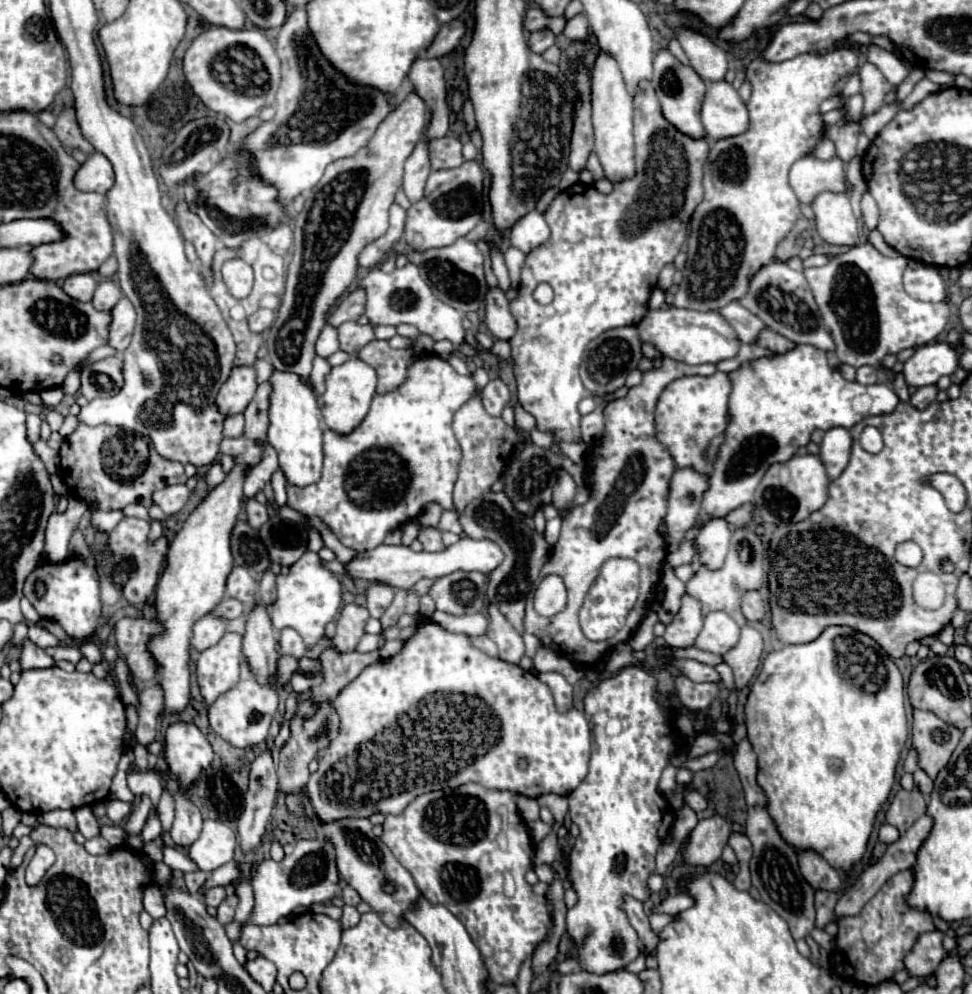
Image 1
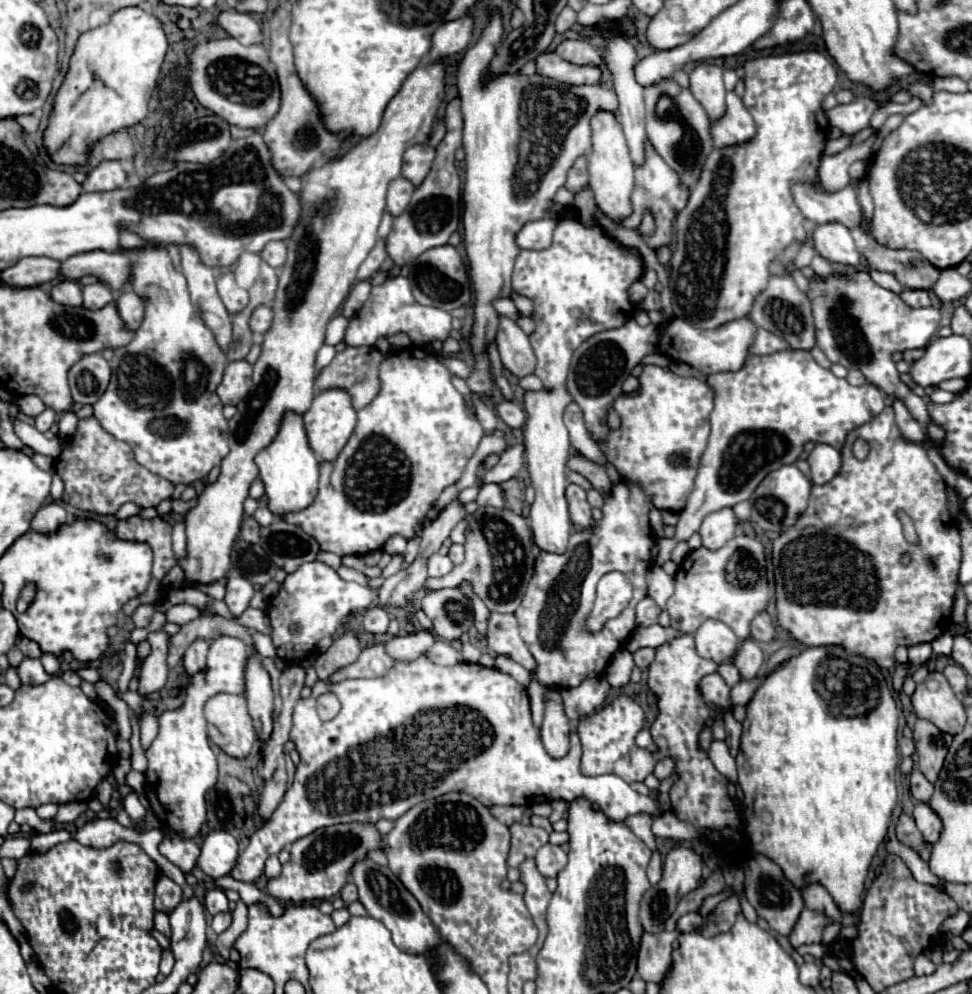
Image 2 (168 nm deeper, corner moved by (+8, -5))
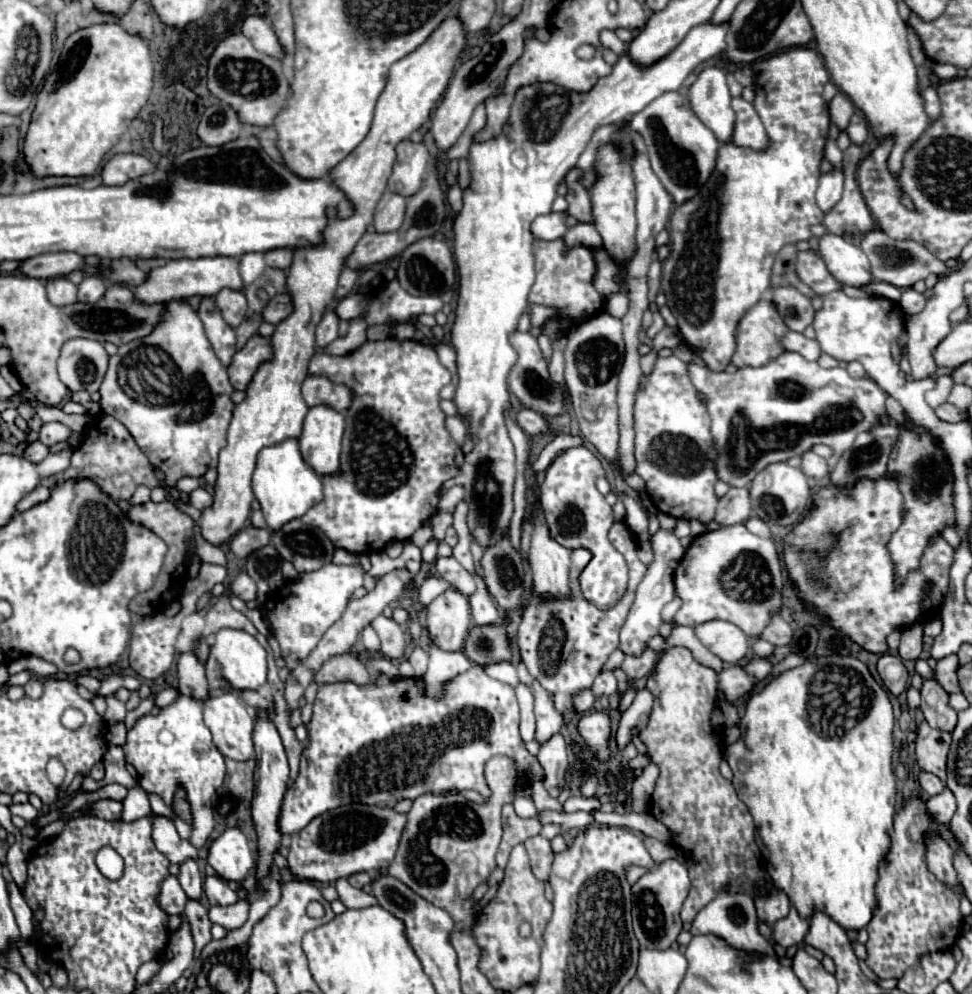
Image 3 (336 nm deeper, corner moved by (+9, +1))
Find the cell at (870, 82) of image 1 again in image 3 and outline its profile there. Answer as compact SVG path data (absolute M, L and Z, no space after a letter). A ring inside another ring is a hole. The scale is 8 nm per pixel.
M853 114L853 118L851 118L851 122L849 122L849 126L847 126L845 132L847 132L847 136L851 138L853 144L861 146L865 142L865 138L867 138L867 132L869 132L867 120L861 114Z

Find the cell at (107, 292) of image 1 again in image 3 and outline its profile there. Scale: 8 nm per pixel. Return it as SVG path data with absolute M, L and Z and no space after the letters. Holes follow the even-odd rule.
M85 276L79 284L79 302L97 302L105 294L105 280L101 276Z

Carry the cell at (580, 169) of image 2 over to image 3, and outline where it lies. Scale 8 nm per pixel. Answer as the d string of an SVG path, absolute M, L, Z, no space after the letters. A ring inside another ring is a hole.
M573 168L567 174L567 188L569 188L569 194L565 196L567 202L569 202L567 212L573 218L577 218L577 222L593 222L589 192L579 184L581 176L583 176L583 170L579 170L579 168Z

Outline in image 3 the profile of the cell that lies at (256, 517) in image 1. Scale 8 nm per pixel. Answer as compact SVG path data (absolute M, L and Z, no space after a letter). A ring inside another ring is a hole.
M247 526L241 532L237 532L231 540L231 550L239 560L247 560L247 556L251 552L255 552L257 548L263 548L271 542L271 530L267 528L253 528Z

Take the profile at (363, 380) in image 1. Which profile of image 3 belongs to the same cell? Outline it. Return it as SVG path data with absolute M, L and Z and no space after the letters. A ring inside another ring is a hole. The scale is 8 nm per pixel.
M329 406L309 408L299 436L299 450L307 466L311 466L317 476L339 474L343 430L345 418L341 412L335 412Z

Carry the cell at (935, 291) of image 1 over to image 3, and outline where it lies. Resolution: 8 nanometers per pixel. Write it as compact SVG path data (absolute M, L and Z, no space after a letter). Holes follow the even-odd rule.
M905 288L903 296L899 300L899 306L905 314L919 314L925 308L925 302L927 302L927 298L923 294L915 292L913 288Z

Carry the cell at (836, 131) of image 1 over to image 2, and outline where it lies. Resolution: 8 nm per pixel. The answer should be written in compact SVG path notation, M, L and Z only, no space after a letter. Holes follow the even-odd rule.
M864 142L864 144L852 144L834 156L822 158L820 168L818 168L822 186L826 190L840 190L848 186L850 184L850 176L848 176L850 164L856 160L864 160L868 154L870 154L870 142L868 144Z

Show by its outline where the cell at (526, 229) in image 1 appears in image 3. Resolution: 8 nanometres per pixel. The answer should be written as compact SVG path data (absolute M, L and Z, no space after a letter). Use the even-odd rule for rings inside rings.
M551 212L551 214L539 216L531 224L533 236L535 238L541 238L541 240L557 240L557 238L563 238L563 234L567 232L565 220L567 220L567 214L565 212Z

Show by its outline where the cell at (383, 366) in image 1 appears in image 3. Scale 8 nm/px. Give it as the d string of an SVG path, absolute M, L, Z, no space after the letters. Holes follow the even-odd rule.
M307 376L301 386L301 394L309 408L323 404L337 412L343 412L351 404L349 388L345 388L343 384L333 384L325 376Z

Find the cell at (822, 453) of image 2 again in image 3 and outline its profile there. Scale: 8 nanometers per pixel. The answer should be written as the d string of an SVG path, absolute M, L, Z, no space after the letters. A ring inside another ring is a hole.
M805 452L803 456L801 456L801 470L803 470L803 474L805 476L809 476L809 478L817 478L817 480L823 480L827 474L829 474L829 466L827 466L827 460L825 458L821 458L821 456L817 456L815 452Z

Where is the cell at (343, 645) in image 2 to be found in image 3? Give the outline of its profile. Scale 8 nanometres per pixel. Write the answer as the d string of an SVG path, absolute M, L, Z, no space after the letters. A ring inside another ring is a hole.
M345 652L341 656L333 656L333 660L327 660L315 676L315 684L319 686L333 682L353 682L357 686L365 686L369 684L369 672L355 654Z

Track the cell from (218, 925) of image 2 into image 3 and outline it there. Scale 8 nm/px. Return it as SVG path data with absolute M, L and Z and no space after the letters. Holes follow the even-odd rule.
M245 894L243 900L231 904L231 906L211 906L209 908L209 918L213 924L219 924L227 930L233 928L241 928L241 924L245 924L247 914L249 914L249 896Z

